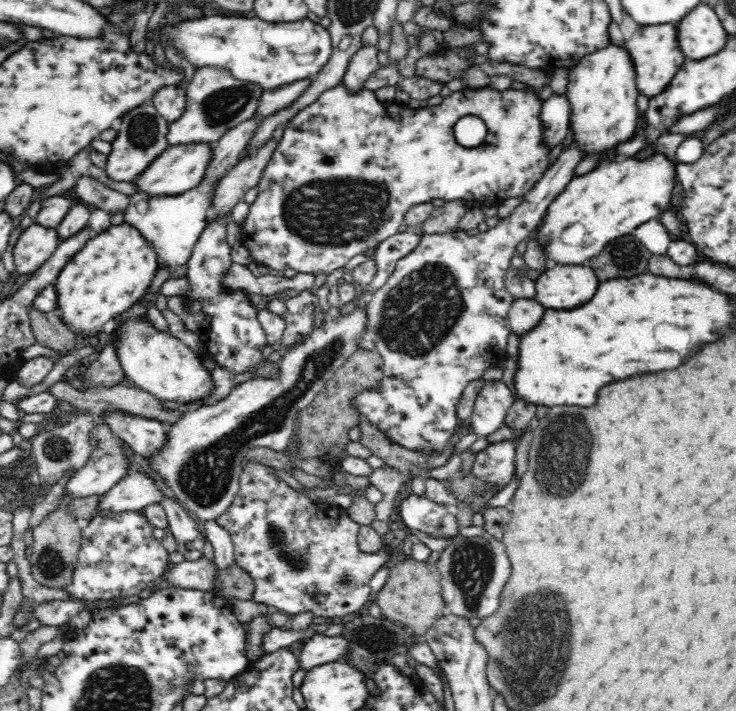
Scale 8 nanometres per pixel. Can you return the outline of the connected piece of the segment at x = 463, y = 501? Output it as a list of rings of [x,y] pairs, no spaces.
[[[459,468],[456,476],[443,480],[446,492],[458,499],[460,505],[466,505],[472,515],[489,510],[491,500],[500,492],[497,486],[478,477],[472,468]]]

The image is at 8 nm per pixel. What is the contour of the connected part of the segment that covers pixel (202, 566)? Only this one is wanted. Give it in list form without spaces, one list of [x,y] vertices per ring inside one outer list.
[[[204,557],[200,561],[184,561],[168,567],[163,573],[163,582],[168,588],[193,589],[198,591],[212,590],[214,571]]]

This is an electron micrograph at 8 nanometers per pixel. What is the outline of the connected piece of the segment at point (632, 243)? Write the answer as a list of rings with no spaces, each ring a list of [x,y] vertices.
[[[630,234],[610,241],[588,264],[595,270],[600,282],[606,282],[648,273],[648,262],[653,255]]]

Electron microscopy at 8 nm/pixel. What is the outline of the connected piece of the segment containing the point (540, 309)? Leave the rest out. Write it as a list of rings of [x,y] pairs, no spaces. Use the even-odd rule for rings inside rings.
[[[536,299],[513,300],[509,312],[511,332],[520,337],[534,330],[540,324],[544,312],[545,308]]]

